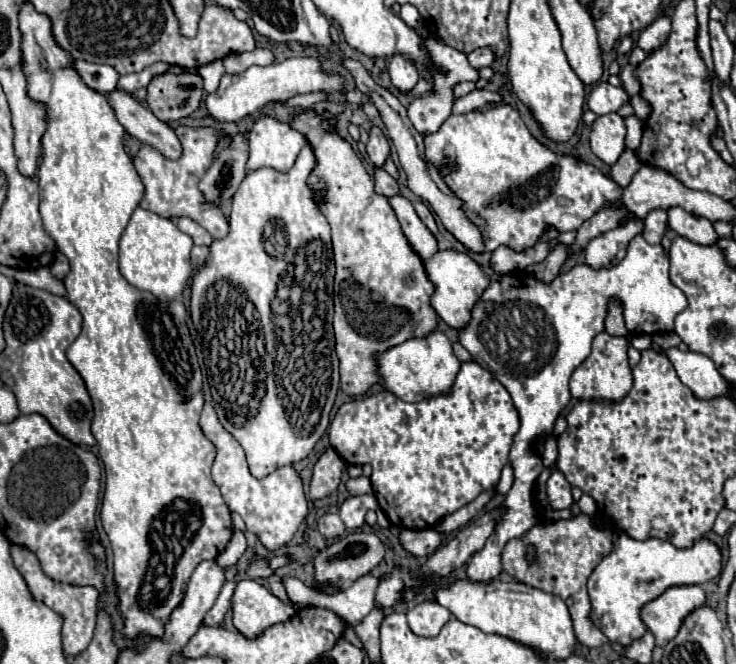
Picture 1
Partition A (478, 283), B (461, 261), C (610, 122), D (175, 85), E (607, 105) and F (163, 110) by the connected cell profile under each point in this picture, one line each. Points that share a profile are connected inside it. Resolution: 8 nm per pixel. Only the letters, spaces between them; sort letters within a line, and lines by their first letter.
A B
C
D F
E

